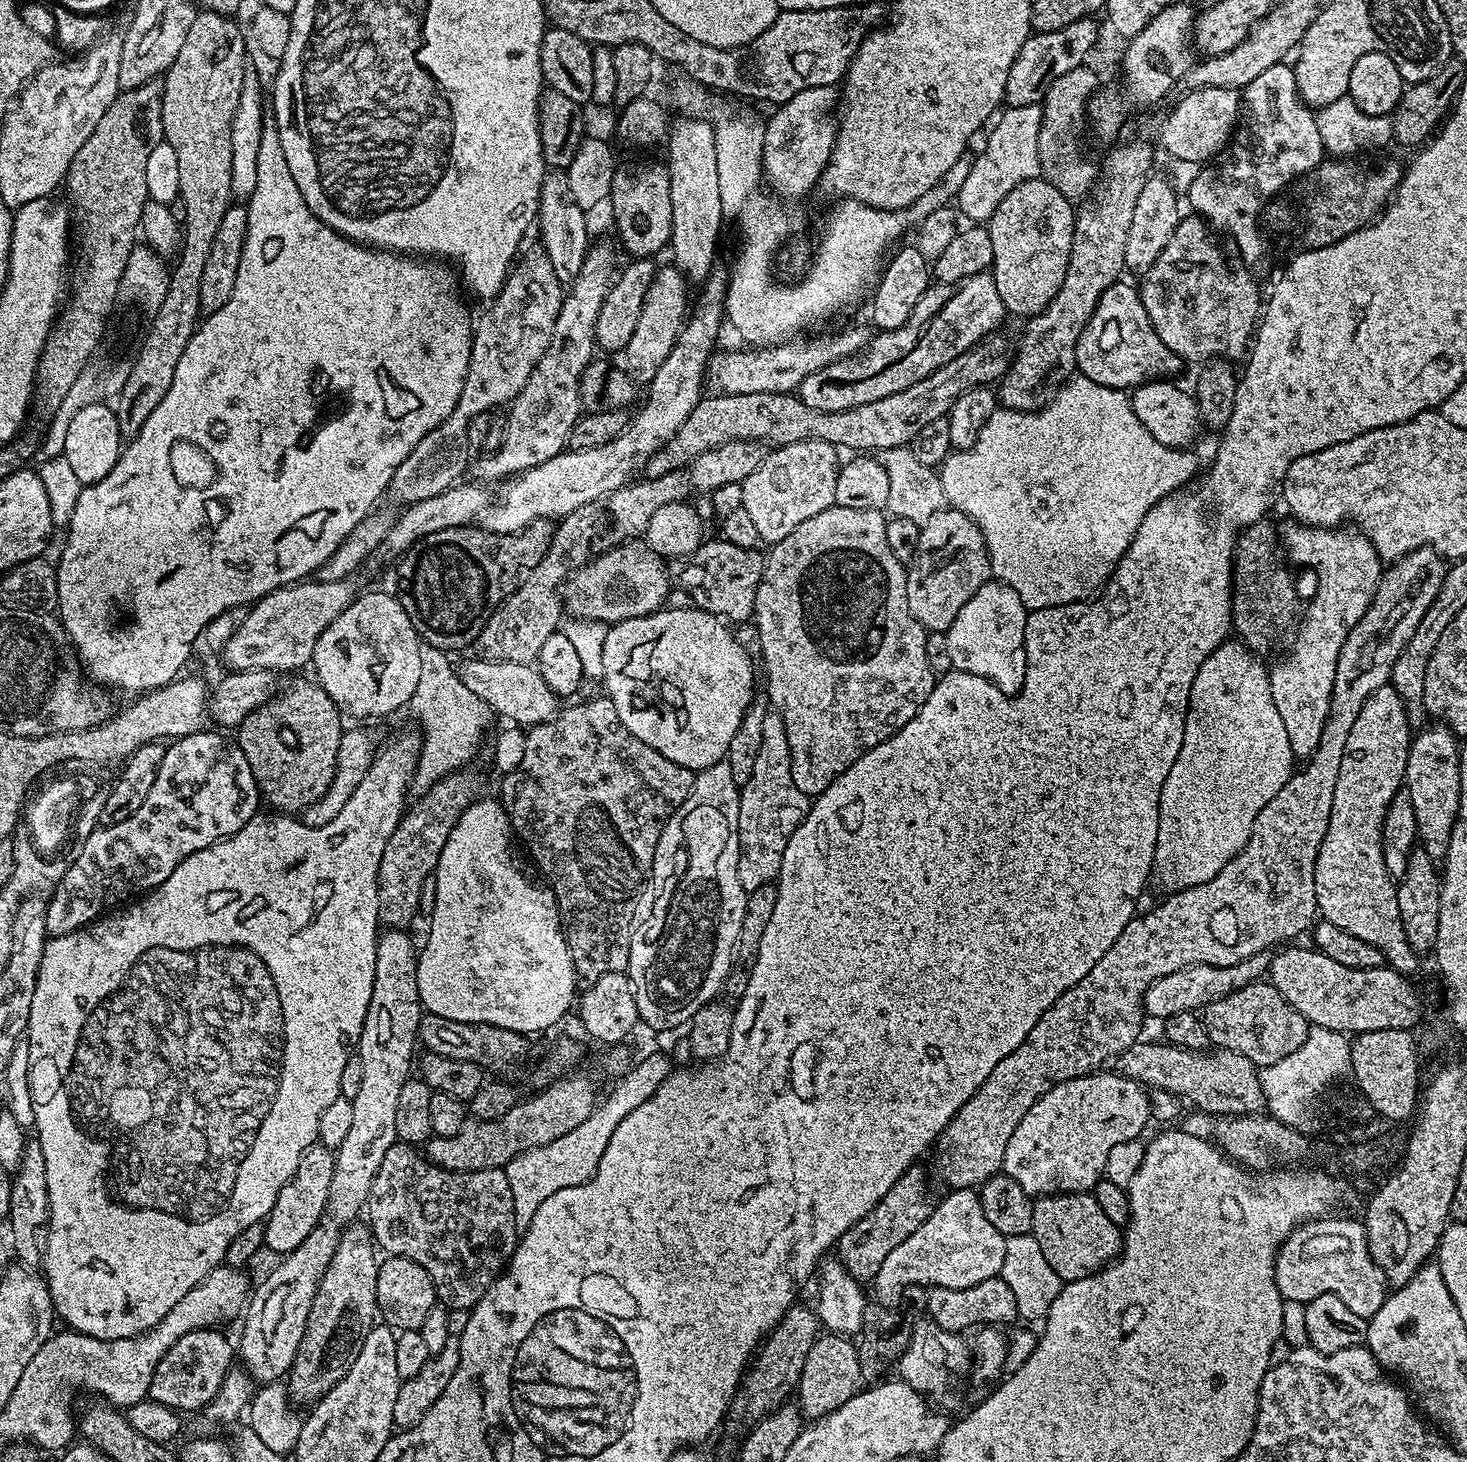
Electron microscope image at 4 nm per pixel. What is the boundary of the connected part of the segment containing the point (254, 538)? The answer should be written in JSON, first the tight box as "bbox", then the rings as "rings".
{"bbox":[55,123,474,694],"rings":[[[265,123],[262,130],[262,142],[258,144],[258,182],[254,186],[251,196],[247,197],[246,207],[248,209],[248,225],[246,226],[246,240],[242,246],[242,262],[238,262],[238,279],[234,281],[234,290],[230,290],[230,298],[219,308],[217,312],[207,313],[199,321],[196,333],[186,342],[186,350],[182,350],[182,358],[178,358],[178,366],[174,369],[174,380],[170,382],[170,388],[154,406],[150,418],[142,426],[142,430],[137,436],[131,437],[123,445],[118,462],[110,474],[97,481],[81,487],[78,494],[78,502],[74,506],[74,514],[68,519],[66,531],[68,537],[64,540],[64,549],[60,552],[60,564],[55,565],[56,574],[56,595],[55,603],[60,603],[59,615],[62,617],[62,632],[65,637],[72,639],[72,644],[76,647],[76,652],[80,655],[80,660],[84,663],[84,668],[100,684],[117,684],[120,688],[125,688],[131,694],[140,694],[145,690],[161,688],[163,684],[169,684],[177,679],[180,667],[188,660],[188,655],[192,652],[192,643],[207,628],[210,621],[218,618],[231,608],[251,605],[253,602],[262,599],[267,592],[273,592],[275,588],[282,588],[289,584],[303,581],[311,577],[317,568],[326,562],[338,550],[338,546],[354,530],[362,518],[373,511],[376,499],[383,497],[391,482],[391,476],[396,467],[407,457],[408,454],[430,431],[438,427],[440,423],[451,413],[458,402],[459,395],[462,394],[463,382],[466,378],[468,363],[471,358],[472,339],[474,331],[474,320],[468,317],[468,312],[464,309],[464,304],[452,293],[452,280],[448,277],[448,272],[444,268],[439,268],[439,263],[425,262],[420,258],[413,258],[408,254],[401,254],[382,248],[374,248],[367,244],[357,244],[354,240],[347,240],[341,232],[335,232],[326,222],[322,222],[306,206],[306,198],[302,198],[302,190],[298,190],[298,182],[294,182],[294,174],[290,174],[290,166],[286,166],[286,154],[282,154],[282,142],[278,138],[278,130],[275,123]]]}

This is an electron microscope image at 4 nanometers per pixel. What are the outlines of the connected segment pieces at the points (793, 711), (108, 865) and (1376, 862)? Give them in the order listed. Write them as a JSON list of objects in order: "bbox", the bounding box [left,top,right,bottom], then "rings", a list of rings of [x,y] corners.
[{"bbox":[754,507,938,798],"rings":[[[831,507],[822,510],[822,514],[814,514],[814,518],[806,518],[806,522],[802,522],[802,526],[797,526],[795,530],[790,530],[790,534],[786,534],[786,538],[782,538],[778,543],[771,545],[770,551],[767,553],[764,561],[764,573],[762,578],[756,585],[756,599],[754,601],[754,620],[756,616],[756,632],[760,635],[760,652],[764,655],[764,672],[762,674],[768,678],[768,700],[775,711],[780,713],[782,722],[786,726],[786,742],[790,742],[790,762],[792,763],[792,777],[794,778],[794,786],[798,786],[798,790],[802,790],[802,794],[806,794],[810,798],[820,796],[838,779],[846,770],[850,770],[850,766],[854,766],[854,762],[858,762],[858,758],[862,758],[862,754],[866,754],[870,750],[874,750],[874,746],[878,746],[882,742],[886,742],[891,736],[897,732],[902,726],[906,726],[906,722],[910,722],[910,718],[914,718],[914,714],[918,714],[918,710],[926,702],[926,698],[930,698],[930,690],[934,690],[938,679],[937,673],[932,673],[932,664],[928,661],[928,639],[929,633],[914,618],[914,614],[910,614],[910,606],[906,602],[906,571],[905,561],[900,561],[896,557],[896,552],[892,549],[892,544],[888,541],[888,524],[884,521],[885,513],[880,510],[850,510],[849,508]]]},{"bbox":[44,731,262,937],"rings":[[[208,731],[192,732],[188,736],[173,739],[164,749],[157,776],[142,806],[124,821],[109,823],[108,828],[95,828],[86,838],[85,844],[69,863],[63,880],[51,897],[53,900],[44,912],[44,926],[49,937],[83,929],[109,910],[151,892],[166,882],[166,878],[174,874],[174,870],[187,856],[234,835],[257,815],[259,808],[256,807],[262,804],[262,797],[256,788],[250,762],[246,762],[239,743],[232,741],[231,744],[226,737],[219,736],[224,735],[219,731]]]},{"bbox":[1314,683,1418,974],"rings":[[[1391,683],[1383,684],[1374,690],[1374,694],[1370,694],[1370,698],[1366,698],[1366,706],[1362,706],[1358,718],[1354,718],[1354,726],[1350,726],[1346,750],[1342,750],[1342,767],[1338,769],[1338,782],[1334,785],[1334,806],[1330,806],[1330,822],[1326,826],[1314,866],[1314,894],[1319,915],[1346,930],[1346,934],[1354,934],[1354,938],[1370,942],[1370,946],[1384,955],[1387,967],[1401,974],[1412,974],[1418,953],[1410,946],[1410,942],[1406,942],[1406,930],[1402,930],[1396,897],[1397,881],[1386,870],[1380,831],[1394,794],[1401,792],[1404,784],[1408,752],[1414,739],[1413,729],[1409,727],[1408,708]]]}]

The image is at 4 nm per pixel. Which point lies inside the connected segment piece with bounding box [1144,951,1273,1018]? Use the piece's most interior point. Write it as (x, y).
(1193, 988)

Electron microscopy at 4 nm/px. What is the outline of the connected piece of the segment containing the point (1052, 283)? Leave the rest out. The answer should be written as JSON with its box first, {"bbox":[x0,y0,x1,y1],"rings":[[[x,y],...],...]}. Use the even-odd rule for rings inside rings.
{"bbox":[986,180,1077,318],"rings":[[[1027,180],[994,210],[986,222],[990,246],[994,248],[991,274],[1002,297],[1005,313],[1021,318],[1038,315],[1058,294],[1070,266],[1071,244],[1077,213],[1073,201],[1067,200],[1049,180]]]}

